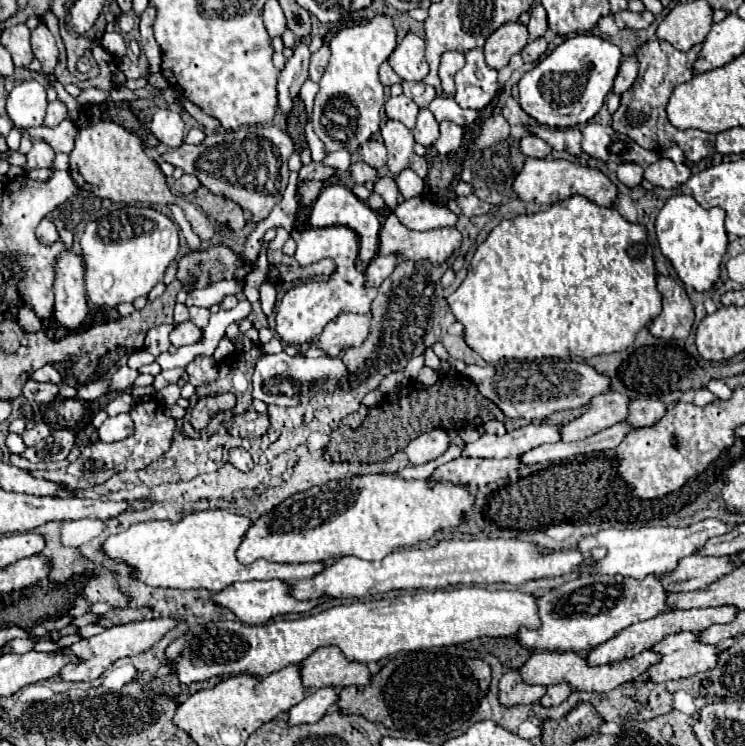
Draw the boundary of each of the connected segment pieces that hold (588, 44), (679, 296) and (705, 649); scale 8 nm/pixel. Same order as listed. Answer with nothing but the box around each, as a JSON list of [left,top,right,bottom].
[[520,34,622,128],[650,276,694,338],[648,632,720,682]]

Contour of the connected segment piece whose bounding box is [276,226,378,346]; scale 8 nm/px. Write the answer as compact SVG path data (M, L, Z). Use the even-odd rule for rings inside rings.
M328 226L328 228L310 228L304 232L294 230L290 234L296 244L296 260L298 262L316 262L320 258L332 258L336 262L336 270L328 280L322 282L300 282L290 288L278 304L276 312L276 332L280 340L288 346L302 346L304 342L322 334L324 326L334 320L342 312L366 314L370 310L372 300L378 294L378 288L366 286L366 274L356 270L358 256L358 234L348 226Z

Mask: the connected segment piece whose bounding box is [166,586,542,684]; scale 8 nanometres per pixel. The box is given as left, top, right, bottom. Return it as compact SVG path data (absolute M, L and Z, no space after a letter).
M478 586L402 594L396 598L352 602L332 606L320 614L300 620L280 620L248 626L238 620L198 624L166 650L166 660L176 666L182 684L208 680L222 674L254 674L264 678L284 666L300 664L322 646L338 646L348 660L378 662L400 650L426 650L456 646L480 636L512 638L520 628L540 628L538 598L520 590L490 592Z

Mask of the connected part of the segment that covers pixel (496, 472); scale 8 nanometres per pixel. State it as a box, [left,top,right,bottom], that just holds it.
[430,456,520,486]

